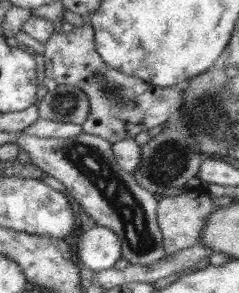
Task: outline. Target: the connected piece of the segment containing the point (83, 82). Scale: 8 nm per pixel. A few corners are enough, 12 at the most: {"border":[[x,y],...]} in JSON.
{"border":[[86,23],[45,43],[45,75],[84,92],[81,132],[110,143],[183,104],[108,66]]}

